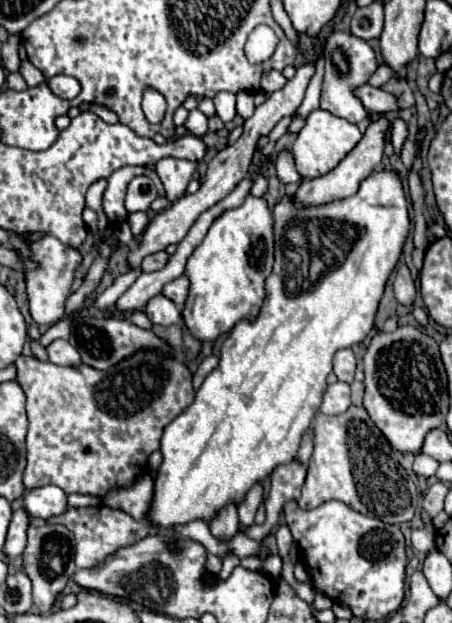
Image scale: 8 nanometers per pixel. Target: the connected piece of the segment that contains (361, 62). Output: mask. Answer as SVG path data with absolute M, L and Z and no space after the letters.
M332 31L330 37L326 39L326 45L322 49L324 57L326 57L326 75L324 75L324 85L322 85L322 99L320 99L320 109L330 111L336 117L342 117L350 123L360 123L362 119L368 117L362 101L358 97L354 97L352 89L358 85L368 83L370 75L378 69L376 63L376 55L372 51L372 47L346 31Z

